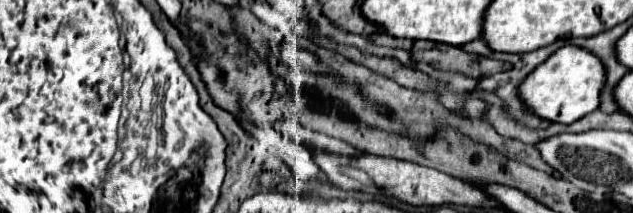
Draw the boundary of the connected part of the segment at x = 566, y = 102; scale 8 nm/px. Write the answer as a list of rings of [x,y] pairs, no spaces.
[[[564,46],[540,64],[520,86],[520,96],[540,118],[572,124],[600,108],[600,96],[606,86],[606,66],[596,54],[580,46]]]

